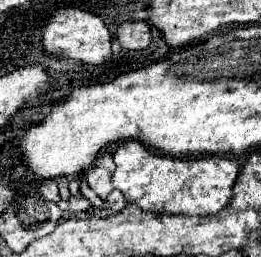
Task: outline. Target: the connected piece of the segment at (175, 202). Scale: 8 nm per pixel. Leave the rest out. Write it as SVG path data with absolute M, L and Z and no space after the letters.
M125 141L113 153L115 173L113 187L119 189L129 203L139 205L143 211L155 213L183 213L183 215L209 215L223 209L233 197L235 177L239 165L221 155L205 157L167 157L147 151L139 141Z

